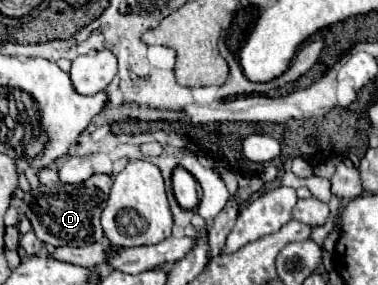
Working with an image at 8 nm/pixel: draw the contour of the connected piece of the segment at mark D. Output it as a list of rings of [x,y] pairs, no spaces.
[[[93,175],[83,183],[77,185],[55,185],[45,187],[41,185],[29,201],[31,213],[27,215],[35,235],[53,247],[71,245],[71,247],[83,247],[99,241],[103,237],[103,229],[99,225],[101,211],[107,203],[109,189],[111,189],[111,177],[109,175]]]

